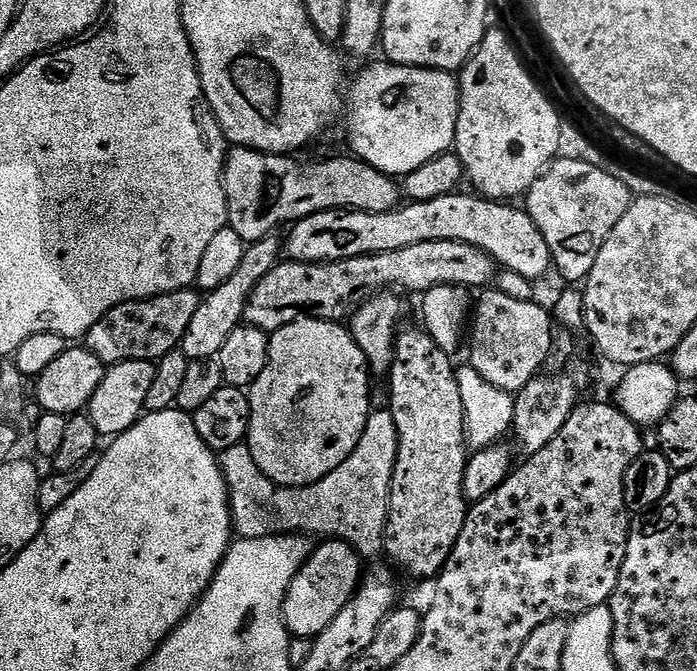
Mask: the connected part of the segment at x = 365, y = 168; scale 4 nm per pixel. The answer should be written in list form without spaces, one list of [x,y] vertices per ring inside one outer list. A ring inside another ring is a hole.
[[[233,147],[224,161],[227,227],[232,228],[245,245],[250,245],[280,230],[276,228],[291,226],[310,214],[333,210],[382,214],[401,207],[402,188],[393,177],[355,155],[347,155],[321,164],[299,164],[288,154]]]

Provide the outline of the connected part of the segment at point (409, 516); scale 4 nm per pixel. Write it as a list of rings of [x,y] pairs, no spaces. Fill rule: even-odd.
[[[409,326],[401,327],[399,331],[397,331],[396,353],[392,359],[391,373],[387,377],[387,380],[389,379],[388,388],[392,391],[390,411],[394,418],[394,424],[397,427],[397,460],[394,466],[392,485],[389,490],[388,524],[385,526],[383,551],[386,553],[386,556],[389,556],[389,558],[393,560],[391,563],[395,565],[397,569],[405,568],[416,580],[429,579],[428,581],[431,581],[443,572],[446,562],[458,542],[458,534],[462,534],[462,526],[468,521],[470,502],[464,496],[464,475],[466,474],[470,449],[468,446],[468,435],[466,434],[466,414],[462,410],[462,394],[458,391],[458,378],[456,377],[457,365],[455,363],[452,364],[453,357],[449,355],[449,353],[441,350],[438,342],[434,342],[434,338],[430,338],[430,334],[424,331],[423,327],[408,327]]]

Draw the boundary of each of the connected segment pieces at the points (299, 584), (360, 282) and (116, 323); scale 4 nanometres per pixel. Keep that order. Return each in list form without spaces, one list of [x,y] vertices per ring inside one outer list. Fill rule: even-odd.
[[[328,538],[324,545],[313,547],[307,561],[300,567],[284,603],[284,624],[293,637],[319,636],[330,622],[352,601],[362,579],[362,559],[356,549],[341,539]]]
[[[418,242],[418,246],[406,246],[393,252],[374,252],[367,256],[355,256],[345,260],[332,260],[329,264],[298,264],[281,262],[277,264],[254,290],[248,299],[244,311],[244,323],[252,324],[258,330],[269,334],[278,331],[282,326],[290,326],[290,322],[299,320],[334,320],[344,322],[351,317],[357,308],[361,308],[372,297],[387,293],[389,290],[405,288],[408,292],[423,294],[437,286],[459,284],[469,290],[484,290],[488,284],[497,279],[498,265],[490,254],[478,250],[478,246],[470,246],[466,242]]]
[[[195,287],[183,288],[170,294],[158,294],[145,300],[127,300],[114,306],[89,330],[86,347],[105,366],[127,360],[159,362],[166,354],[177,351],[198,310],[201,293]]]

